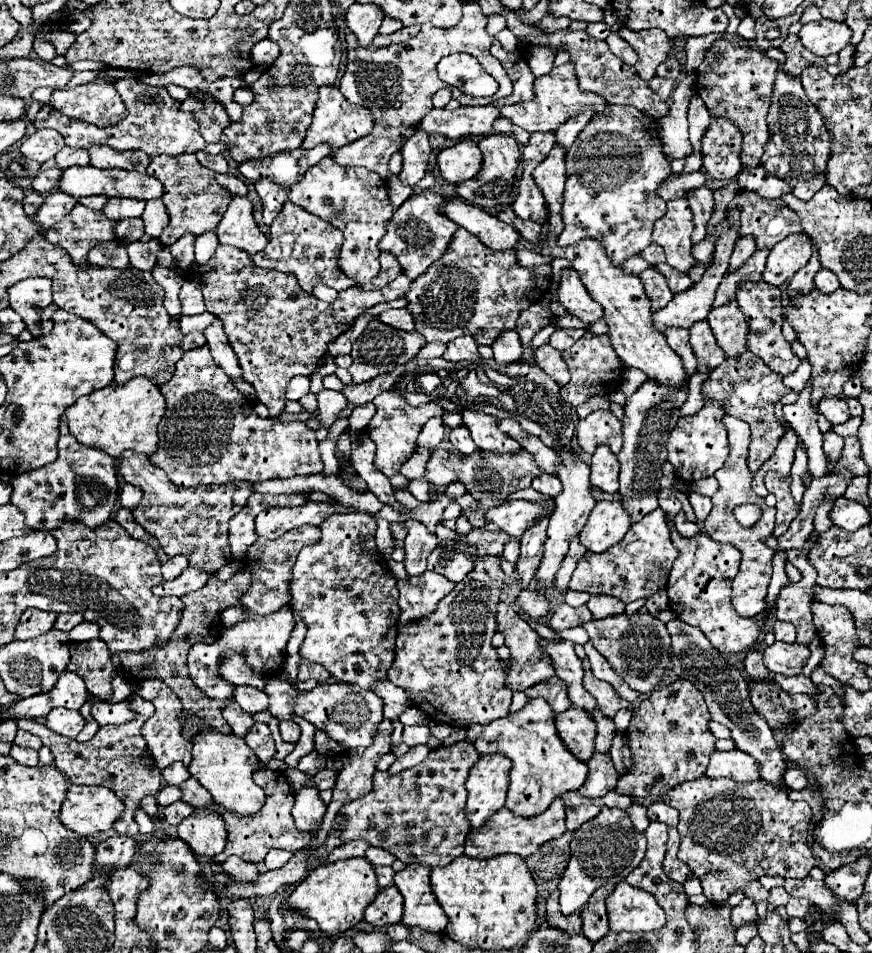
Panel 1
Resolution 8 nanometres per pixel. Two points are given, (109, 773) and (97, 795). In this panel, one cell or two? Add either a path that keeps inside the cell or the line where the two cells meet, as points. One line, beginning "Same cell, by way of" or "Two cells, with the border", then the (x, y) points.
Two cells, with the border (70, 783), (101, 785), (115, 793), (115, 796), (125, 805), (125, 811), (121, 814), (120, 819), (113, 824), (112, 828)

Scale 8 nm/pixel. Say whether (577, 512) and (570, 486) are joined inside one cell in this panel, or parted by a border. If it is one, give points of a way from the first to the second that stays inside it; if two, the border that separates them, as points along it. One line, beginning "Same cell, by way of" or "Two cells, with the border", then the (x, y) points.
Same cell, by way of (578, 499)

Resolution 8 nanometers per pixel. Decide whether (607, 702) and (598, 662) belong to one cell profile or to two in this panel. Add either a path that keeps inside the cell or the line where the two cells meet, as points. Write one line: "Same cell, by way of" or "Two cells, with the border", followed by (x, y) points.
Two cells, with the border (583, 645), (593, 674), (599, 680), (611, 684), (618, 692), (618, 695), (621, 695), (621, 698), (634, 704)

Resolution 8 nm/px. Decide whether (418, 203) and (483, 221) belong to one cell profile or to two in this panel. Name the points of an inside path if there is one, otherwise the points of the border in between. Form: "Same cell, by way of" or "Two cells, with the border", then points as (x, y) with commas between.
Two cells, with the border (445, 199), (441, 207), (438, 207), (438, 211), (449, 218), (449, 220), (455, 222), (458, 227)

